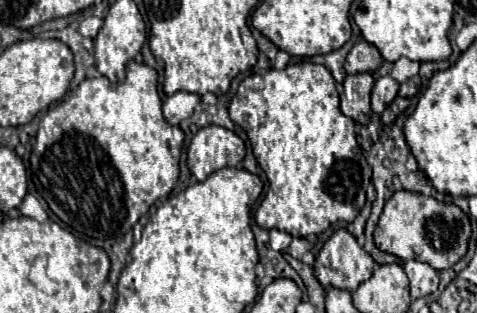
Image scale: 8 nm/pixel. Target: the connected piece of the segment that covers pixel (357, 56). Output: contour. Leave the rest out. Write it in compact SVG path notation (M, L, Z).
M358 42L352 46L352 50L346 56L344 70L348 74L360 74L360 72L374 72L382 64L382 56L376 46L368 42Z

